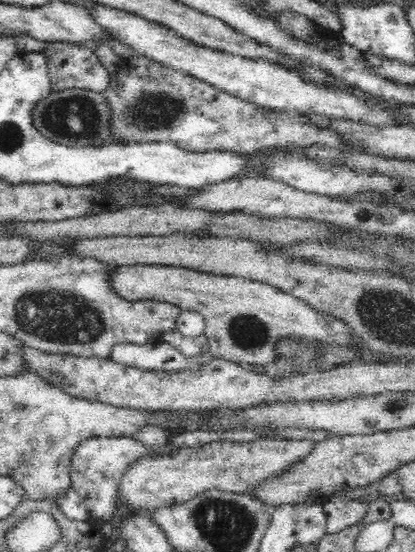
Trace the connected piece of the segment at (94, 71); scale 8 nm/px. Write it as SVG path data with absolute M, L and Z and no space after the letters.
M50 42L43 51L49 69L50 91L87 89L98 93L110 85L109 72L91 46L84 47L66 42Z

